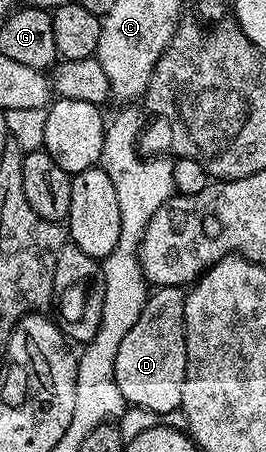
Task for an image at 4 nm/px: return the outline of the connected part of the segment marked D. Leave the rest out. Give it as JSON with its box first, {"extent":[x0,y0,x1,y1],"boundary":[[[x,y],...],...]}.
{"extent":[115,285,187,413],"boundary":[[[177,285],[158,286],[143,304],[141,315],[129,331],[125,331],[125,339],[121,339],[121,347],[117,347],[115,360],[115,382],[124,402],[128,406],[136,405],[139,409],[148,409],[151,413],[171,413],[181,406],[181,387],[185,383],[185,367],[187,366],[187,338],[183,331],[183,303],[185,293]]]}

